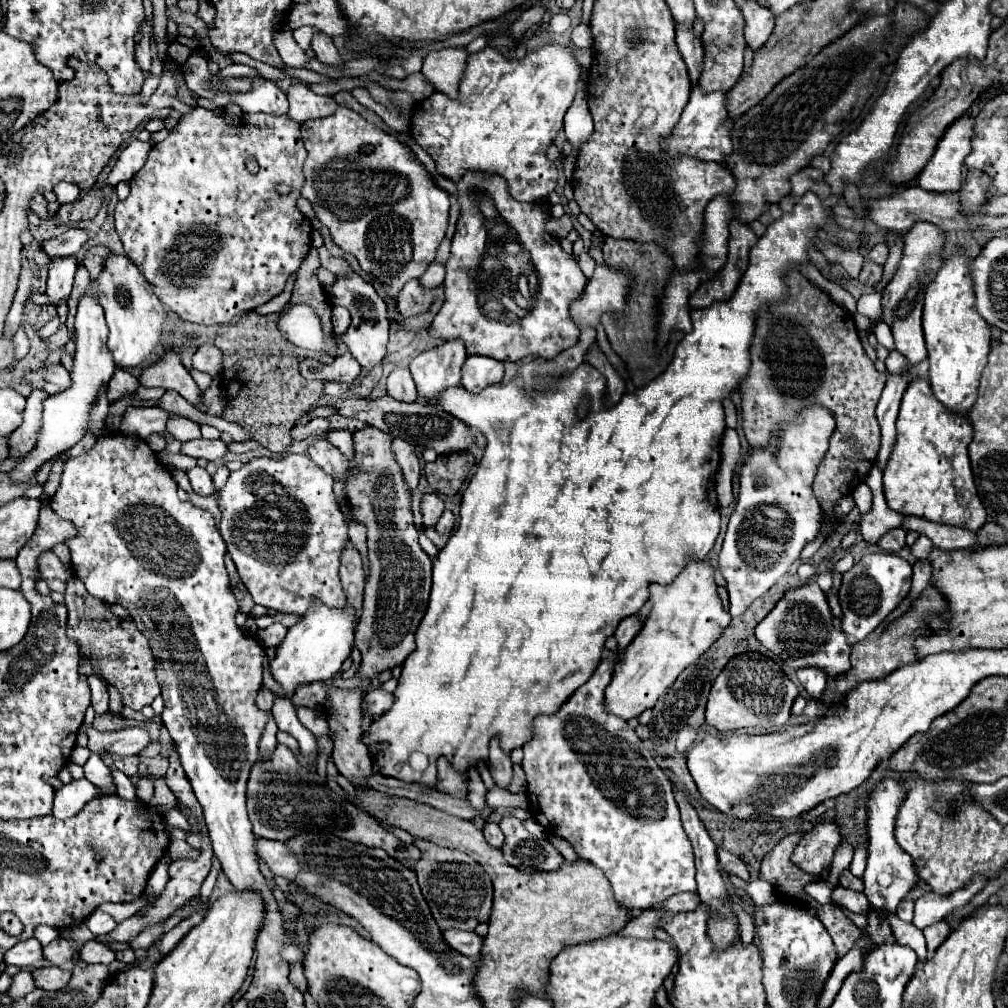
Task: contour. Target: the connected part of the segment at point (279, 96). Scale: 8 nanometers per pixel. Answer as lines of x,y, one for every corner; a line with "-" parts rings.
194,54
188,58
182,70
184,70
186,86
192,90
192,94
196,94
198,98
210,100
214,106
226,108
228,104
238,104
244,112
264,112
264,114
274,114
274,116
282,116
288,112
286,94
278,88
274,80
262,78
256,68
250,68
244,64
230,64
218,74
210,74
206,66
206,58
200,54

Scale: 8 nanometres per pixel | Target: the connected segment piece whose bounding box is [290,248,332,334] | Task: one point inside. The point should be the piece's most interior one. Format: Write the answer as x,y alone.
307,289

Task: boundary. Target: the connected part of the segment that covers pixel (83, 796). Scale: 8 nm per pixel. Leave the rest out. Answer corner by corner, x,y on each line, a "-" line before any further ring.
86,778
62,786
54,798
54,818
64,820
76,816
82,810
82,806
92,798
96,798
96,786
90,786

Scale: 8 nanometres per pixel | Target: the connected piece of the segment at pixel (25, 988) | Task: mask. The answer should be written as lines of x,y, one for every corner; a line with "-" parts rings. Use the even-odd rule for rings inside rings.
18,972
16,976
12,976
12,984
8,988
8,998
10,1000
20,1000
24,998
28,992
32,992
36,986
34,986
34,980
30,978
30,972

